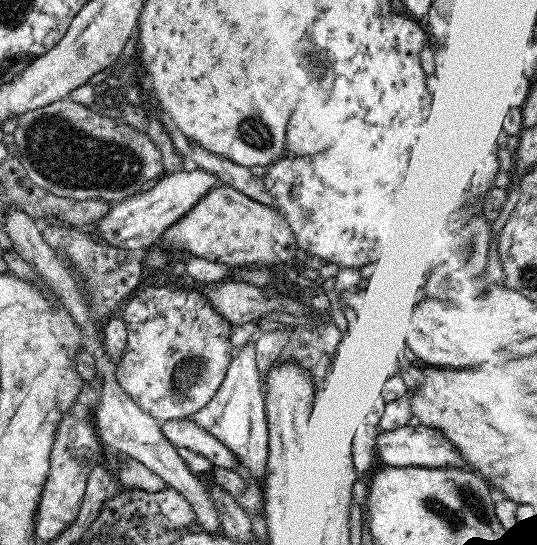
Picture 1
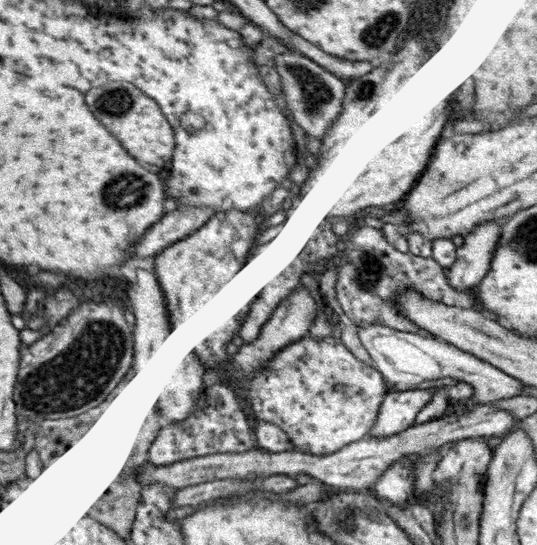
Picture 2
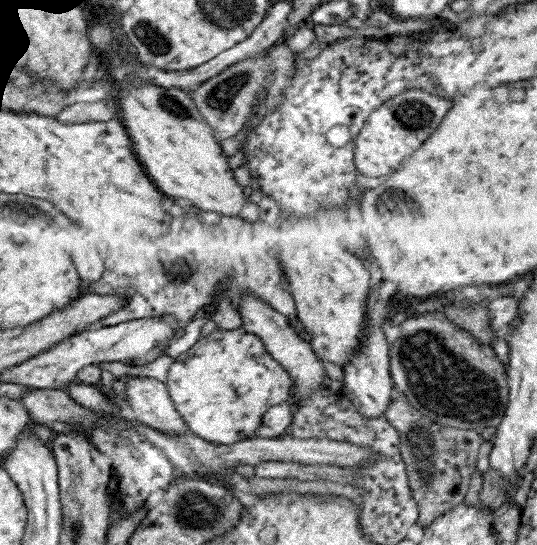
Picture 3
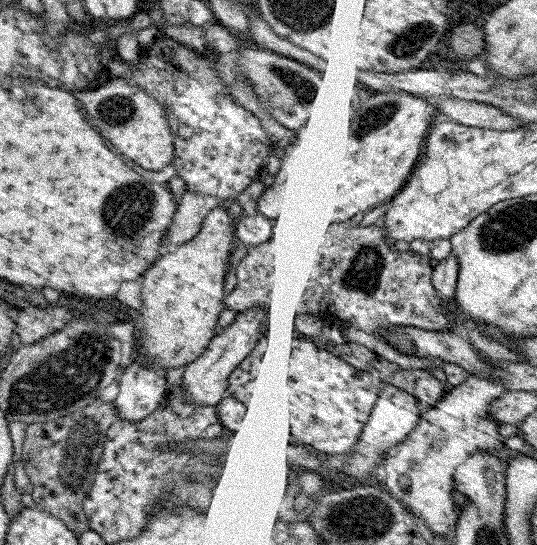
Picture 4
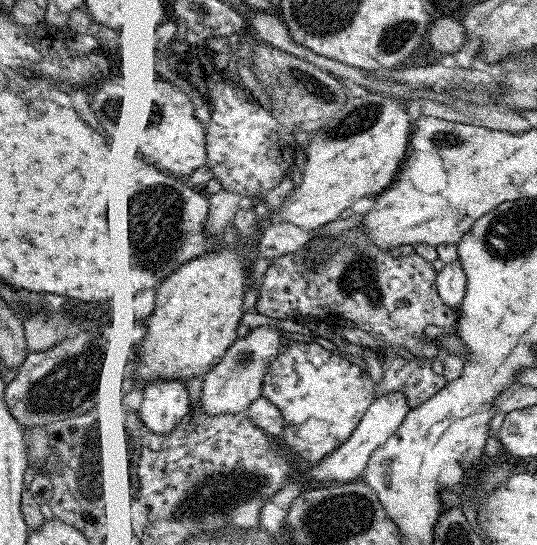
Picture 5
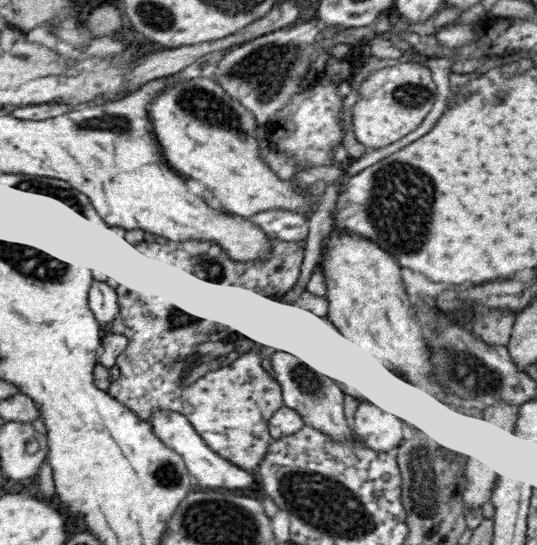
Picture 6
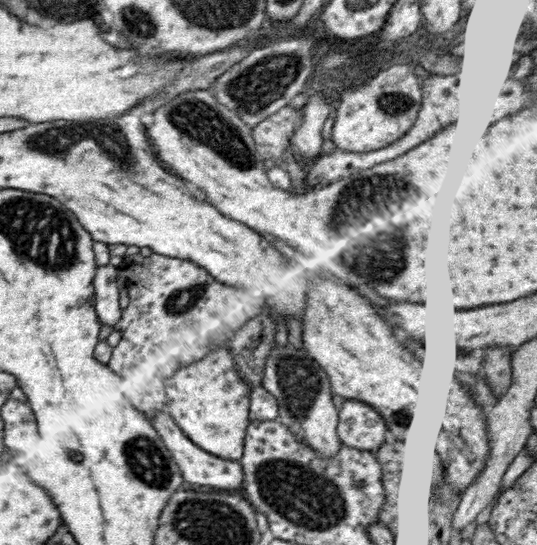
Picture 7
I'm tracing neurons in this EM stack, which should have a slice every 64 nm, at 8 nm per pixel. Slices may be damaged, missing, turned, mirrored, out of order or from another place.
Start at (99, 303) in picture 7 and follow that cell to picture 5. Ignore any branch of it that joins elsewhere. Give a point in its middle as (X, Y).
(450, 284)

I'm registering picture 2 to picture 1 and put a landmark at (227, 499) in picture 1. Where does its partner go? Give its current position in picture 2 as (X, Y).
(482, 402)

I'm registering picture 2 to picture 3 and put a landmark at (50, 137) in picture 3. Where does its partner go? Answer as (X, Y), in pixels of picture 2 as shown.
(508, 149)

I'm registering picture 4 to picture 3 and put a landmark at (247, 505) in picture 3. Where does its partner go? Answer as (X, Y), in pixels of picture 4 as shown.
(314, 511)

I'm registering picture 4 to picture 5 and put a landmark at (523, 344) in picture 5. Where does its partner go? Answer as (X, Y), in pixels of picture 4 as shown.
(518, 345)

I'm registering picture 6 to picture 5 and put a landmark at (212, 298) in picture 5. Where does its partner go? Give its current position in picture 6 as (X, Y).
(349, 273)

